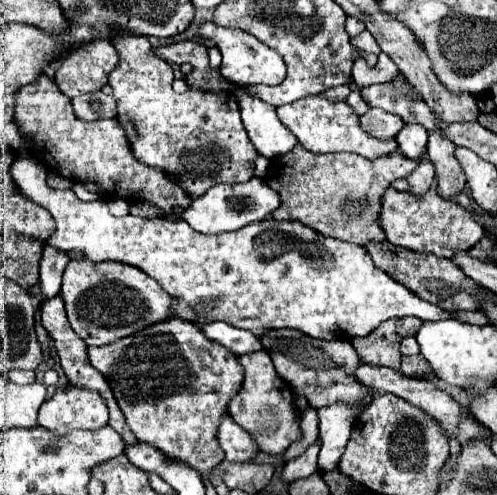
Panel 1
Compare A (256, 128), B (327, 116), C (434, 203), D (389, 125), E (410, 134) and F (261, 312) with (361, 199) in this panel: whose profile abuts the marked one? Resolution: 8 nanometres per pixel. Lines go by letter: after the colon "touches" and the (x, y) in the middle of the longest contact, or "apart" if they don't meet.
A: touches (284, 153)
B: touches (344, 151)
C: touches (379, 214)
D: apart
E: touches (408, 157)
F: touches (317, 231)

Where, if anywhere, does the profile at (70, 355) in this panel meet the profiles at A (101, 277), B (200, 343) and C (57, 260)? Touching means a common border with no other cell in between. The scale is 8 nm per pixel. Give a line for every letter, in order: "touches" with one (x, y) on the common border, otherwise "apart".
A: touches (69, 322)
B: touches (112, 393)
C: touches (51, 297)

